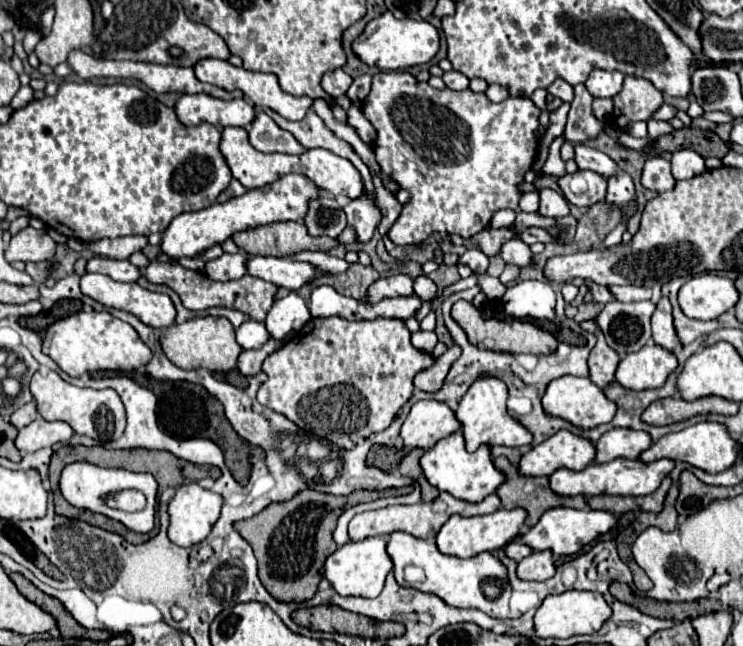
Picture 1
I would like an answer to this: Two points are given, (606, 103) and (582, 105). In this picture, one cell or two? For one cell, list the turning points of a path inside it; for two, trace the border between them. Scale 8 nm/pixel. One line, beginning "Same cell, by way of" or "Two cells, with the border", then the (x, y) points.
Two cells, with the border (593, 97), (594, 116), (596, 116), (596, 118), (598, 118), (598, 120), (600, 120), (601, 122), (606, 123)

